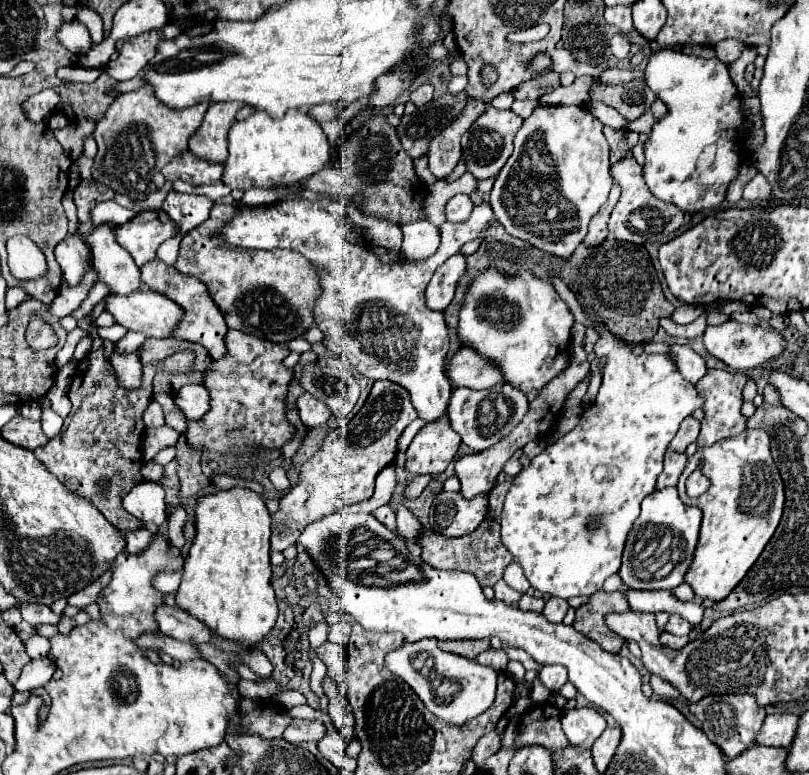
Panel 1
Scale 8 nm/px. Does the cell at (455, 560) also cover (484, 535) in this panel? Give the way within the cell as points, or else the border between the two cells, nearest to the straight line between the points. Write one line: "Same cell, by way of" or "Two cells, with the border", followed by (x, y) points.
Same cell, by way of (472, 553)

